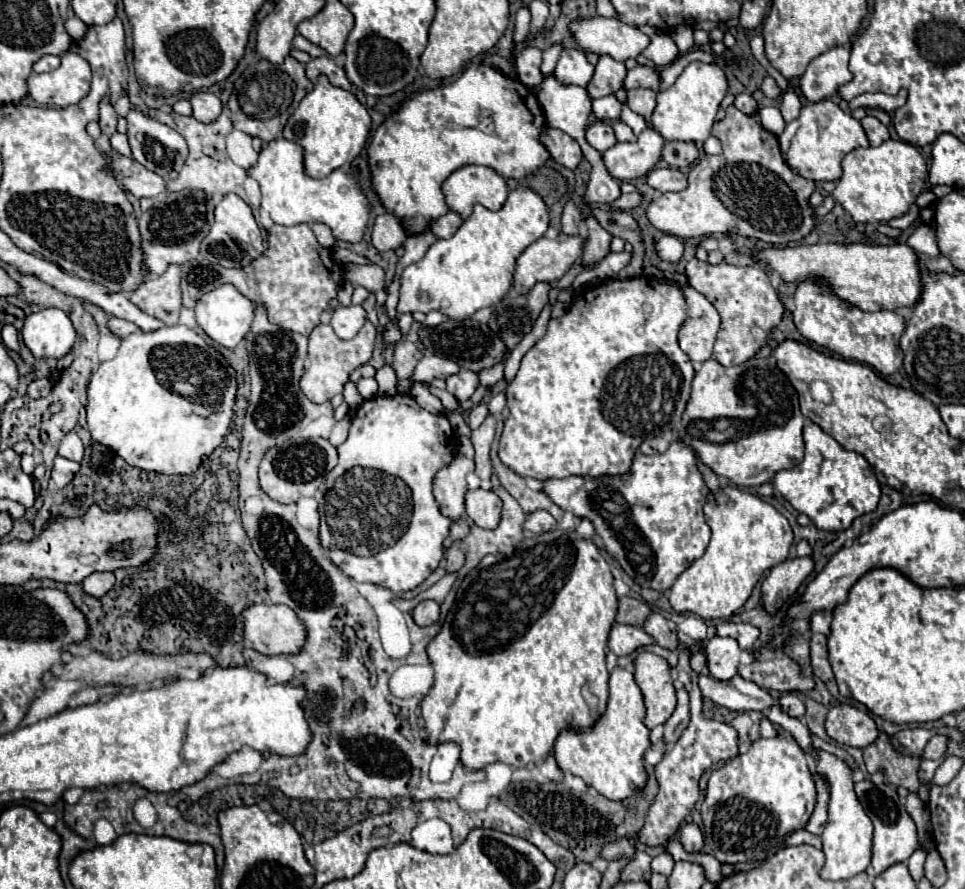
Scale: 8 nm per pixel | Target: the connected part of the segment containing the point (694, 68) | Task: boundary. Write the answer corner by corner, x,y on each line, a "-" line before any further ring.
691,62
675,80
673,86
657,94
657,108
651,116
651,122
665,140
705,142
711,136
715,114
727,92
729,92
729,84
725,72
717,64

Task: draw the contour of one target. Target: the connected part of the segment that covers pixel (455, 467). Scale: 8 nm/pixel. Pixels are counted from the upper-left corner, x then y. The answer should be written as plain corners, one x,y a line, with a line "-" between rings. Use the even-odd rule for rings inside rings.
457,454
451,466
445,466
435,476
435,482
433,482
435,500
441,512
451,520
457,520
465,512
465,502
463,502
465,492
467,492
465,478
473,470
475,470
473,460
465,458
463,454

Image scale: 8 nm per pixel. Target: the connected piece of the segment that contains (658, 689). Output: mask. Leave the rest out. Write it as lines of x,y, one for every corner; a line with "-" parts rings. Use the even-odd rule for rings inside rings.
641,652
635,660
635,682
647,706
645,726
651,730
665,724
675,710
675,688
667,660
651,652

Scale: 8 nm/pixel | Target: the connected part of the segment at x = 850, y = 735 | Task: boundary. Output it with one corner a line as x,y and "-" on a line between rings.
837,704
829,708
825,730
833,740
837,740
837,744
855,748
869,746
879,734
873,718
867,712
861,712
847,704

